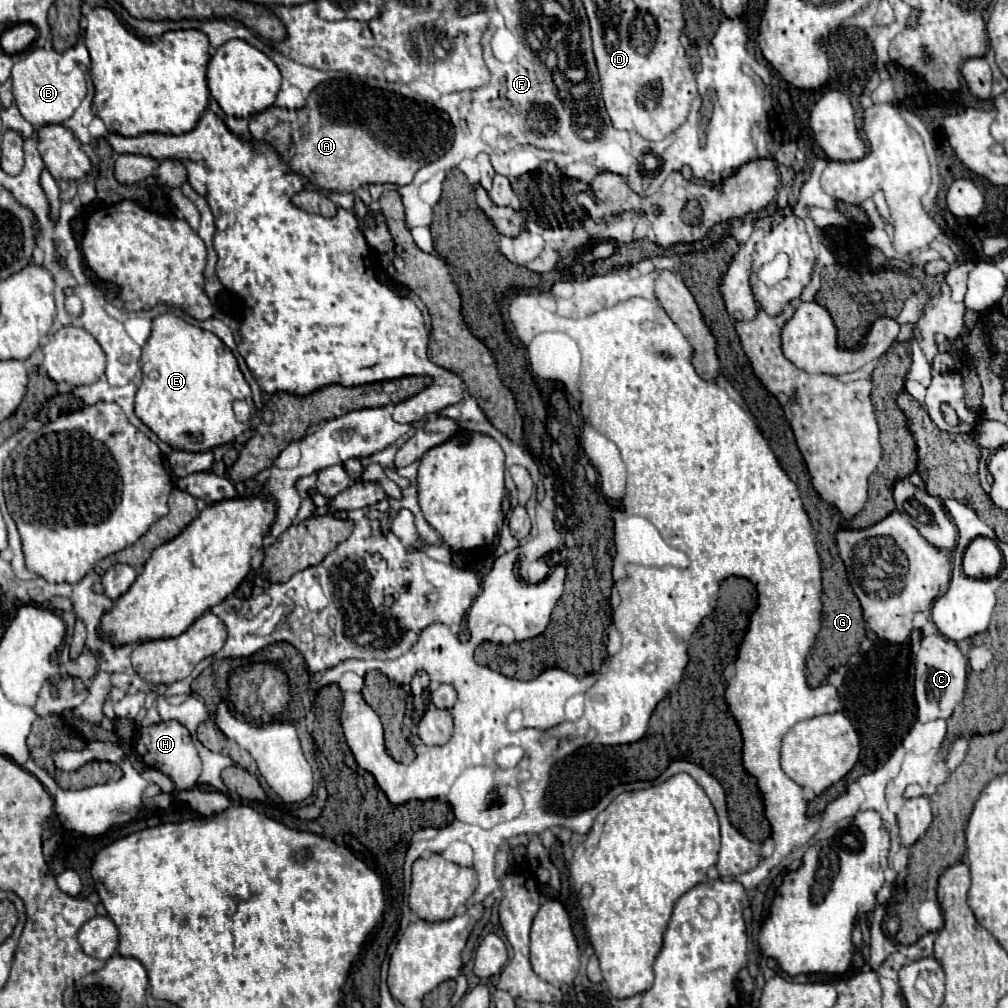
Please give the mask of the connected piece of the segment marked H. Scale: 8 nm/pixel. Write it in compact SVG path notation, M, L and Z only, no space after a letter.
M161 721L161 723L149 725L149 727L141 727L135 749L143 757L147 767L153 767L153 769L165 773L167 777L171 777L179 791L193 789L197 785L197 777L201 773L201 761L199 761L197 749L193 745L193 739L191 739L187 727L181 725L179 721Z

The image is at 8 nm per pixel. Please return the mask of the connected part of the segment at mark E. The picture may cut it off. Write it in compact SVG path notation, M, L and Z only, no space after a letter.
M167 311L163 315L157 315L153 319L151 335L143 347L141 355L141 367L143 367L143 383L137 389L135 399L135 415L167 445L173 449L183 451L207 451L217 445L233 441L237 435L245 431L245 423L237 421L233 413L233 401L245 399L251 403L251 389L239 371L237 359L225 345L221 345L219 337L213 337L213 333L205 333L199 327L193 327L185 323L175 313Z

